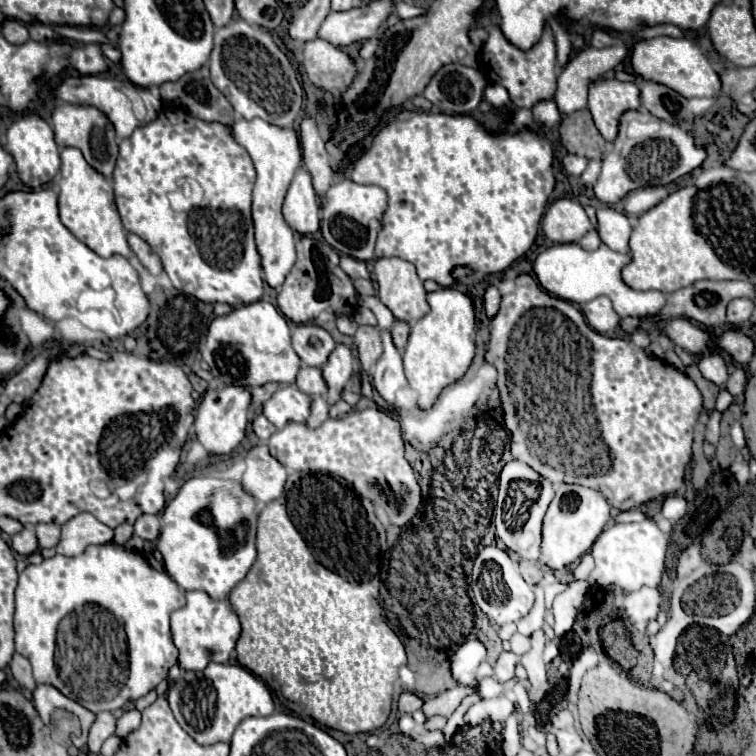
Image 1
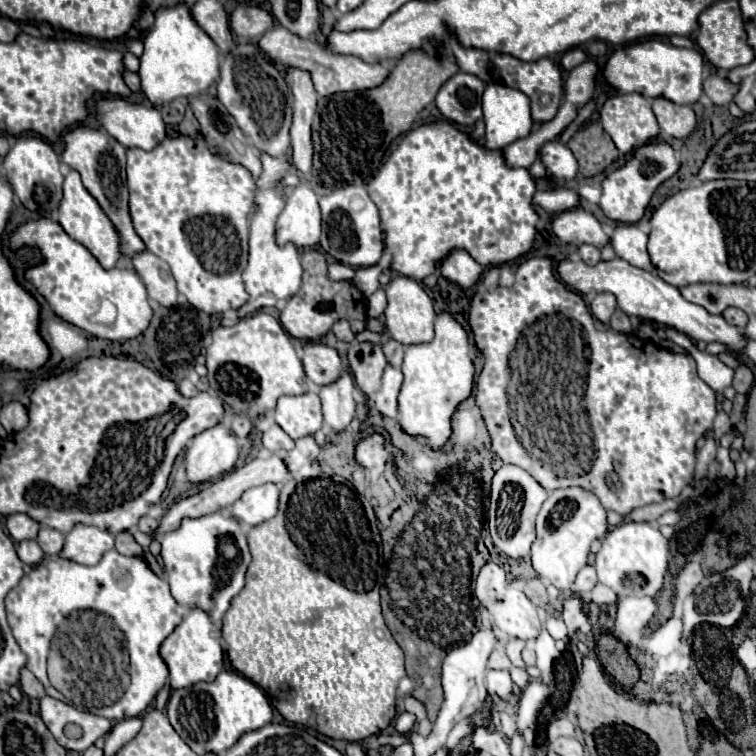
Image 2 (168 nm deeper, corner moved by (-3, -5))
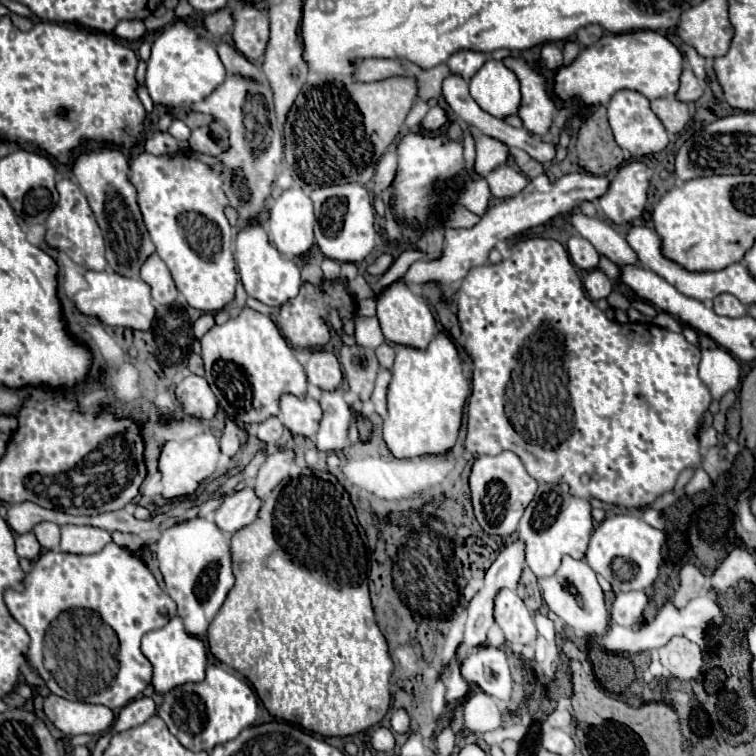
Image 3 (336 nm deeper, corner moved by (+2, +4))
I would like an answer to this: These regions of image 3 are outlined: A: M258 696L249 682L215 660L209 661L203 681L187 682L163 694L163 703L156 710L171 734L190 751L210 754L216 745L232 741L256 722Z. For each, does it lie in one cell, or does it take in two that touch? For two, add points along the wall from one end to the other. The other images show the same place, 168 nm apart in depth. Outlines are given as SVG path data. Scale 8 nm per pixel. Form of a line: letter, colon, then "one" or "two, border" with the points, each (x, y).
A: one

